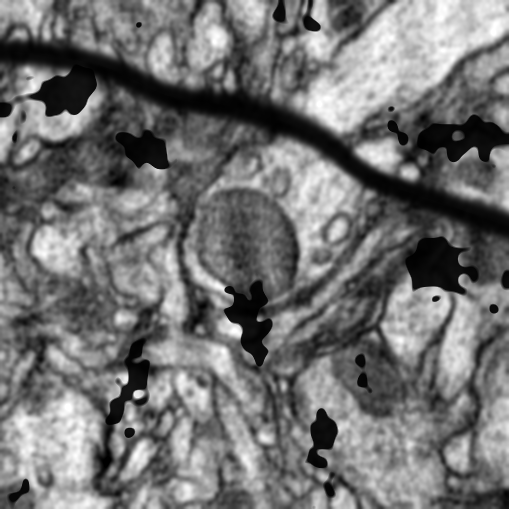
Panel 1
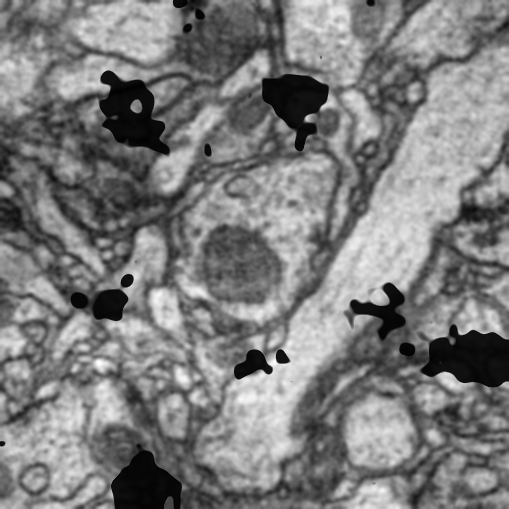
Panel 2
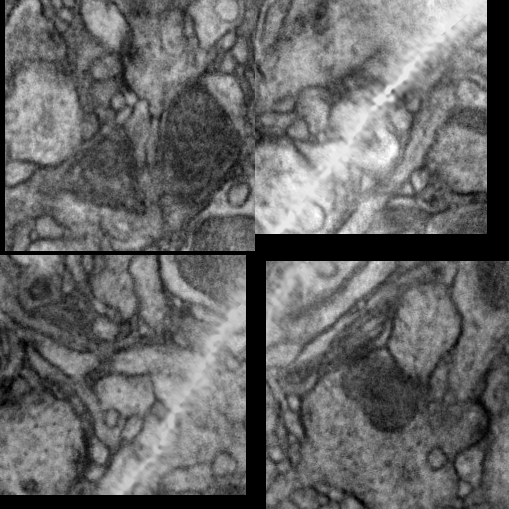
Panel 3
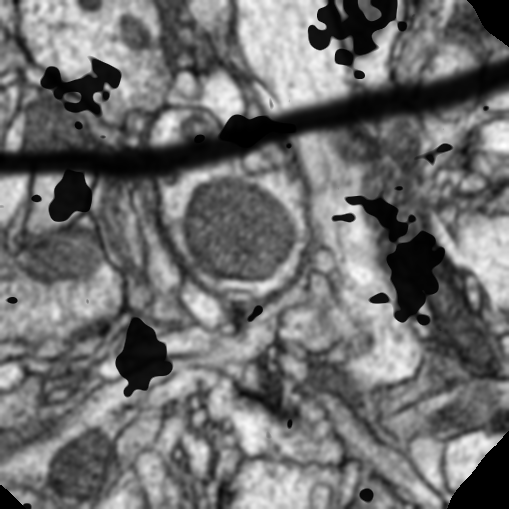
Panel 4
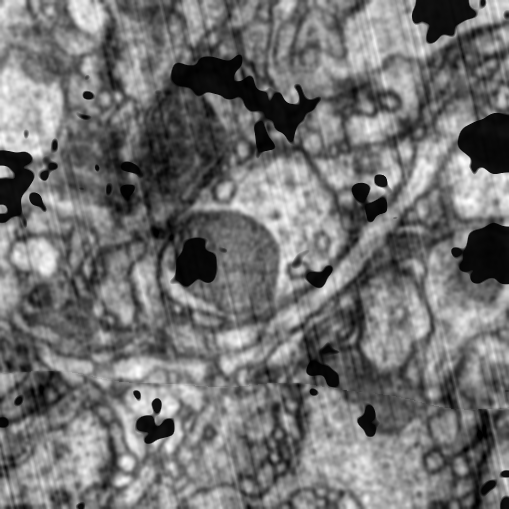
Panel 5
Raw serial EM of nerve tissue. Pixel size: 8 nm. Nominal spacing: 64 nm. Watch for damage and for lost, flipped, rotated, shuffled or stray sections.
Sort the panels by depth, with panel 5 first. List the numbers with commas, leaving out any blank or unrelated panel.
5, 3, 1, 4, 2

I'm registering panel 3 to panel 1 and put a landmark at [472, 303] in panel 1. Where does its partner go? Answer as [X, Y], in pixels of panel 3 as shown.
[478, 332]

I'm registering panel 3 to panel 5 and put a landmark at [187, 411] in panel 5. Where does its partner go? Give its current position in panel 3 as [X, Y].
[163, 405]

